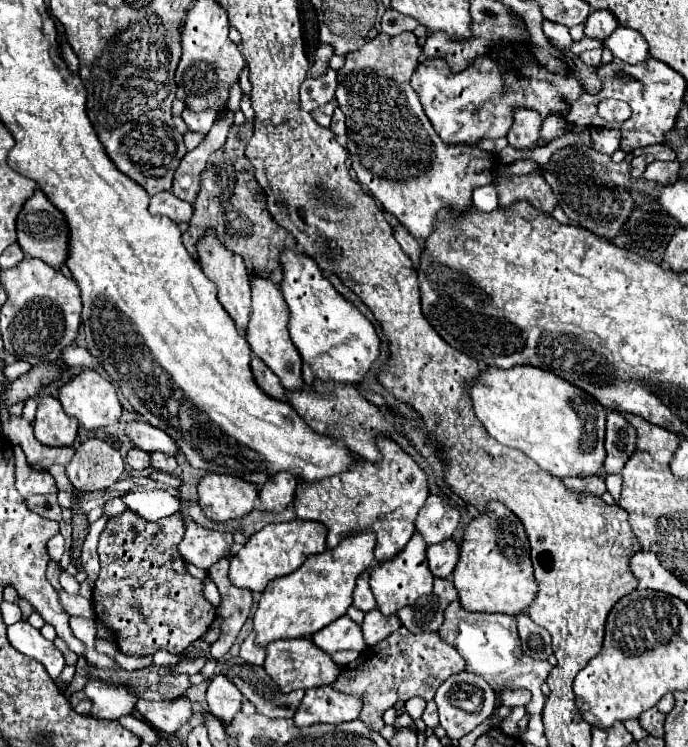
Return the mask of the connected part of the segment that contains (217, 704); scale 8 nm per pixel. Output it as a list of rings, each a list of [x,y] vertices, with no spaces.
[[[222,673],[210,681],[208,691],[206,691],[206,699],[208,699],[210,713],[222,721],[230,721],[230,717],[234,717],[234,713],[238,713],[242,707],[240,691]]]

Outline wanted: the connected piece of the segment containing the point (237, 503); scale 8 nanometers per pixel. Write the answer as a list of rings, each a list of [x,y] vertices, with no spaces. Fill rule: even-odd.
[[[208,473],[198,483],[198,503],[204,515],[218,523],[250,513],[256,495],[258,489],[254,483],[232,475]]]

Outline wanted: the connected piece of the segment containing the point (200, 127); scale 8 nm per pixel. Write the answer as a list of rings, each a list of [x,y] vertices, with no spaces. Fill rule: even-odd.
[[[216,103],[216,105],[210,105],[208,109],[204,109],[204,111],[190,111],[190,109],[184,109],[184,111],[182,111],[182,119],[186,121],[188,129],[200,131],[200,133],[208,133],[210,127],[212,127],[212,123],[214,123],[214,119],[216,119],[218,113],[220,113],[218,107],[222,107],[222,105]]]

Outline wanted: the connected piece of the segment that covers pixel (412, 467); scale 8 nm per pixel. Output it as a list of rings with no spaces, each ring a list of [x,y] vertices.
[[[378,437],[376,447],[382,455],[378,463],[354,461],[348,471],[334,477],[324,477],[322,481],[306,483],[300,479],[294,493],[294,511],[302,521],[318,521],[326,525],[328,547],[338,545],[344,537],[352,533],[376,533],[376,561],[386,561],[402,551],[414,535],[414,521],[428,497],[428,483],[424,471],[392,439]]]

